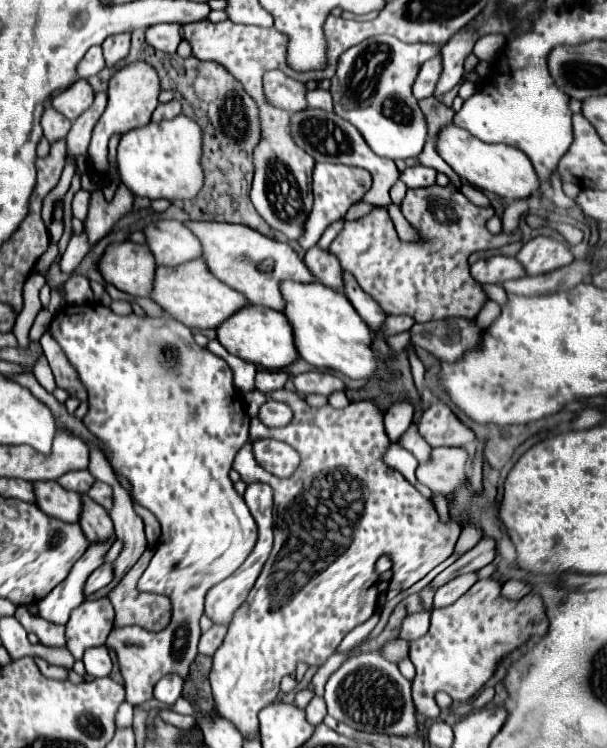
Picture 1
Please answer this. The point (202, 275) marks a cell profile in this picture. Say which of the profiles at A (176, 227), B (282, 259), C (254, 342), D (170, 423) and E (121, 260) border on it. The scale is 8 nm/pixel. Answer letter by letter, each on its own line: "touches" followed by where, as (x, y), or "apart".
A: touches (180, 264)
B: touches (226, 282)
C: touches (233, 315)
D: touches (179, 321)
E: touches (154, 280)

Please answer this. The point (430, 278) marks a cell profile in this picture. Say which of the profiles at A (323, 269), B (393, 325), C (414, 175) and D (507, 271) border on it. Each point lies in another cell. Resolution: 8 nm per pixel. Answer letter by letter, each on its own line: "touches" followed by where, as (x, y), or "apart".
A: touches (336, 257)
B: touches (404, 314)
C: touches (421, 187)
D: touches (473, 277)

